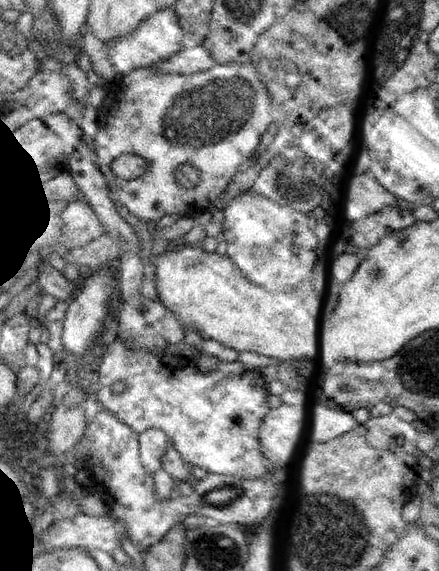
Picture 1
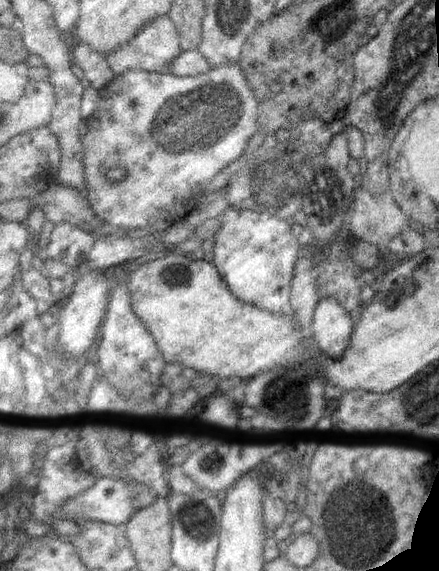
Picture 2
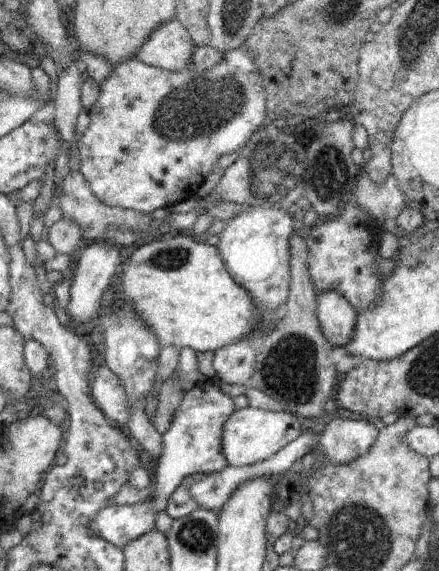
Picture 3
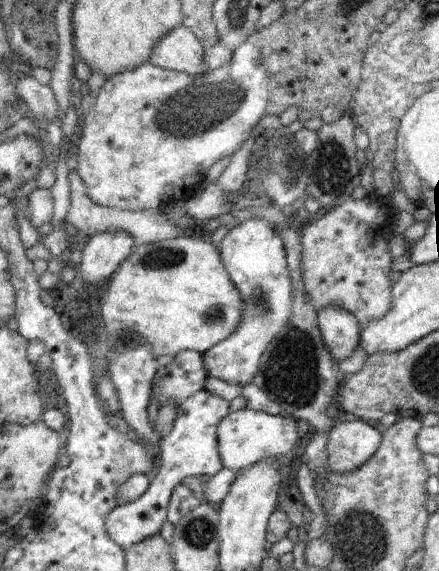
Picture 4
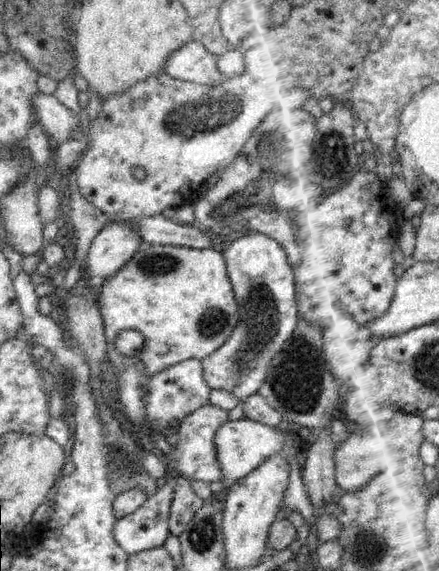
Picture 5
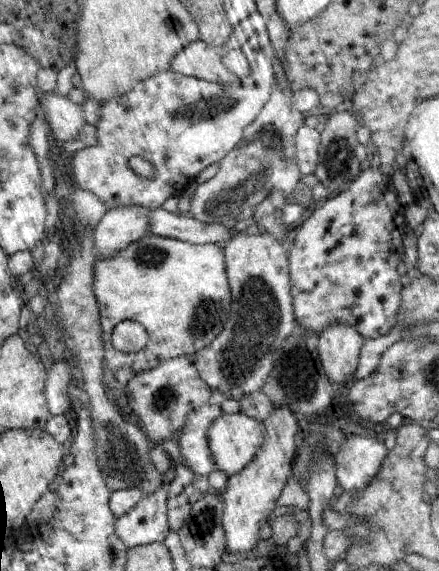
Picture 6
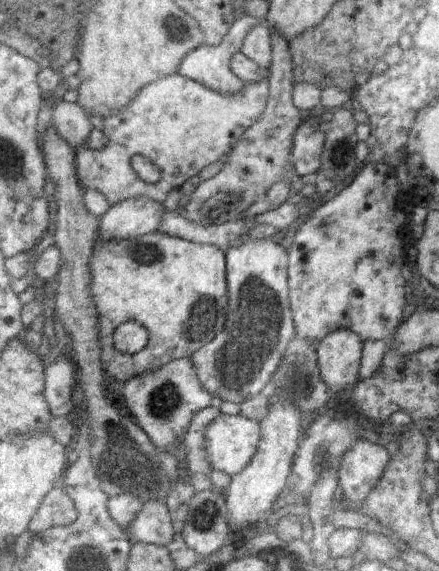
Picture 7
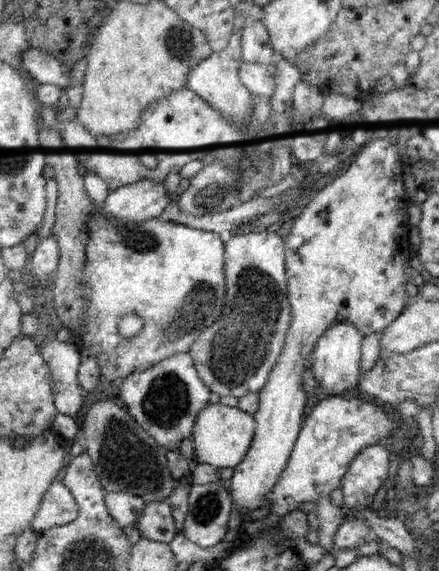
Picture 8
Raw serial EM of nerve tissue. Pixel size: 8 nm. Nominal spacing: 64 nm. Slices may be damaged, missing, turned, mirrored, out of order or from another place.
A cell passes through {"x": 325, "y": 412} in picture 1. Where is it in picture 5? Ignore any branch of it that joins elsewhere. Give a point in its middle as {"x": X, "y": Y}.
{"x": 361, "y": 457}

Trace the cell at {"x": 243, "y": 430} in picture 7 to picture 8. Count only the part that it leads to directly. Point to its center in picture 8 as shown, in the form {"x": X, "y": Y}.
{"x": 222, "y": 437}

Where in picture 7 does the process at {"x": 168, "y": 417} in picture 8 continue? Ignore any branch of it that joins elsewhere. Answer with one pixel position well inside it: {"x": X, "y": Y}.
{"x": 164, "y": 403}

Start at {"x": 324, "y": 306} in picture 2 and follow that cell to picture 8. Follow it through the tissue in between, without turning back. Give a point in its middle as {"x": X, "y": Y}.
{"x": 338, "y": 361}

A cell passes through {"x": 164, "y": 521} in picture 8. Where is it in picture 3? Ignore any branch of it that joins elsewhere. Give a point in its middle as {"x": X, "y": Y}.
{"x": 195, "y": 445}

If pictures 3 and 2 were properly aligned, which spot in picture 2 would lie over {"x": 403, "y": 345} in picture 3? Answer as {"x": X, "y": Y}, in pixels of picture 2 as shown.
{"x": 400, "y": 374}

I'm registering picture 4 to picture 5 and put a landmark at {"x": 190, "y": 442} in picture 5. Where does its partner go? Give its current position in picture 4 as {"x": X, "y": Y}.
{"x": 188, "y": 435}

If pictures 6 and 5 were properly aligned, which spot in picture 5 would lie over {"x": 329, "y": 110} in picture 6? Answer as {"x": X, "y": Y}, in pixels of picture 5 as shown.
{"x": 327, "y": 103}

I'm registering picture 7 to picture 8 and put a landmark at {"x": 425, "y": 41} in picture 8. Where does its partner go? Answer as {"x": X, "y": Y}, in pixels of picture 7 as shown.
{"x": 423, "y": 30}

